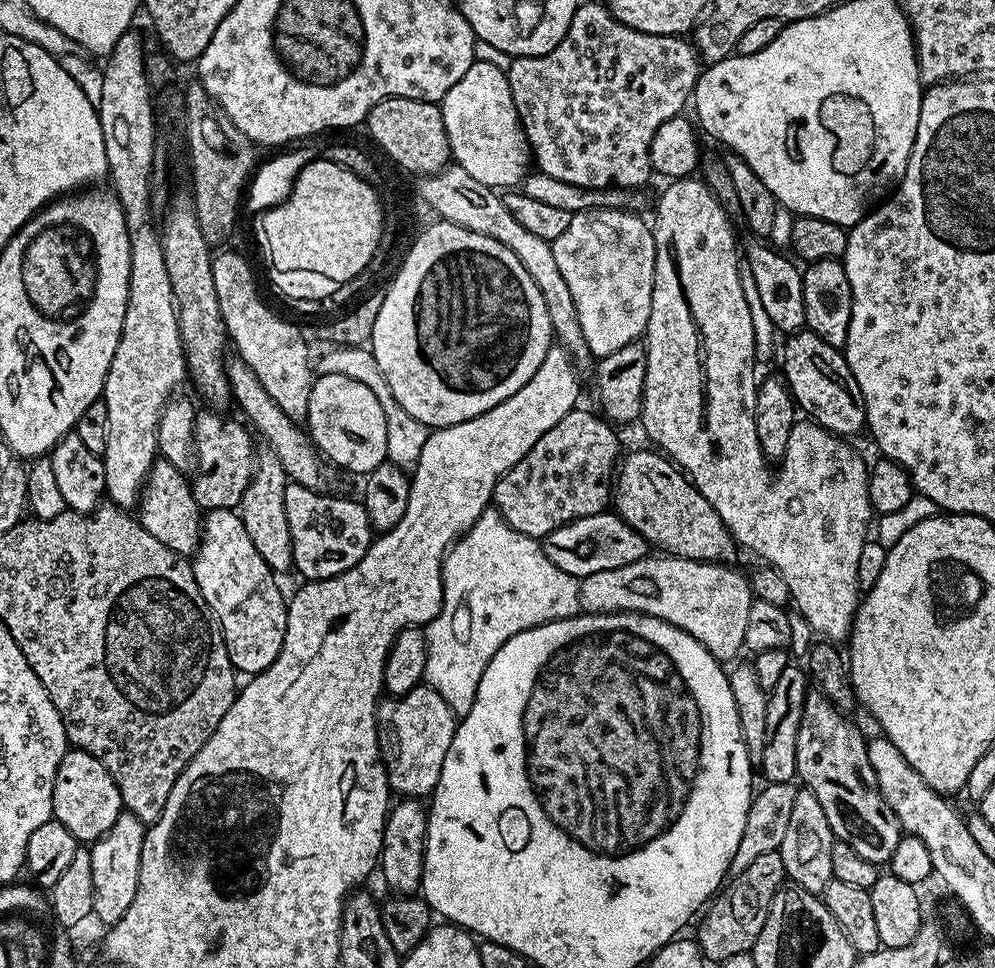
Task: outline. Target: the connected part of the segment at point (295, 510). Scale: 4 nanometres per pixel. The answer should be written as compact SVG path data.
M291 482L286 486L286 522L290 522L292 567L304 575L305 581L334 578L350 570L372 545L374 529L363 503L346 497L344 494L324 495Z

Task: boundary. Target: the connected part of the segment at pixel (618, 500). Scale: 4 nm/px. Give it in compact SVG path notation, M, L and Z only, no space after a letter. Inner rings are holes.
M636 450L621 459L613 483L612 504L624 521L649 542L651 547L683 560L706 561L708 563L730 562L738 551L738 546L722 522L721 516L700 491L692 485L687 475L668 457L659 451Z

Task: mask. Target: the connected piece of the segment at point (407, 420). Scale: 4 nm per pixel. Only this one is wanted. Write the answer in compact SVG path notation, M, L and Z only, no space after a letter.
M335 347L319 357L315 361L314 368L319 375L342 374L346 378L354 378L354 382L362 382L362 386L370 389L386 414L387 460L405 470L415 469L418 458L422 454L422 446L426 446L430 429L422 422L418 422L418 418L410 418L410 414L406 414L406 410L398 406L398 398L394 398L394 390L390 390L390 382L386 382L386 374L378 370L378 362L374 358L371 347Z

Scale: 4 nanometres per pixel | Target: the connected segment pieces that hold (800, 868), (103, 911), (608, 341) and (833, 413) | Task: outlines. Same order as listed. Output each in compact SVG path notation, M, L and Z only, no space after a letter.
M807 790L797 791L786 838L782 838L782 846L778 849L785 877L793 885L802 887L808 892L823 893L824 886L834 879L832 875L833 839L830 822L826 822L826 814L822 811L818 798L814 798L814 794Z
M127 810L110 826L108 833L95 841L90 848L90 874L94 874L93 913L105 920L105 925L116 924L130 910L134 894L138 894L138 878L142 862L142 842L146 826L137 816Z
M591 208L588 212L573 212L570 218L570 226L557 240L552 241L554 259L558 261L558 271L562 278L566 278L566 286L570 286L570 294L574 297L574 306L578 306L578 318L582 322L582 334L586 338L588 349L593 357L599 358L614 354L614 350L622 350L622 346L637 343L647 333L648 319L650 318L650 306L652 305L652 291L654 290L654 266L656 265L656 243L652 228L643 220L643 215L632 210L622 208Z
M807 328L791 333L785 340L781 371L797 407L832 435L850 438L852 434L862 432L867 425L865 402L843 351L822 341Z

